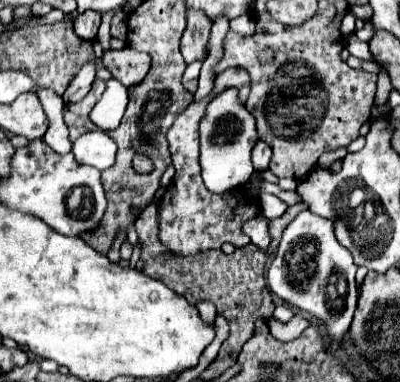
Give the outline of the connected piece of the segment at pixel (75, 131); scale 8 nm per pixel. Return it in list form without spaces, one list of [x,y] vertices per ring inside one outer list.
[[[96,81],[90,89],[90,93],[78,101],[78,103],[68,103],[64,107],[64,123],[68,125],[69,138],[73,143],[82,133],[96,129],[96,125],[90,121],[90,111],[96,105],[96,101],[100,99],[100,93],[104,91],[104,87],[100,87],[102,81]]]

